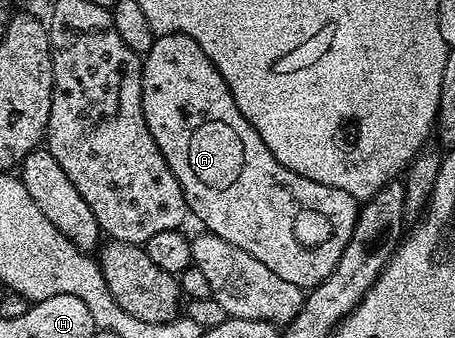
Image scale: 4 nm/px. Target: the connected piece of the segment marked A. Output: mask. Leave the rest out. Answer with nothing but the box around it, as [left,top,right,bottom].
[141,31,359,291]

